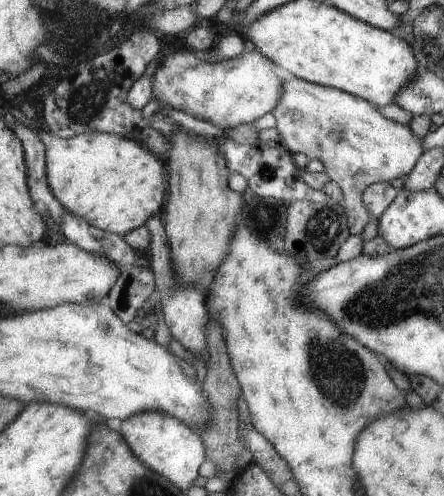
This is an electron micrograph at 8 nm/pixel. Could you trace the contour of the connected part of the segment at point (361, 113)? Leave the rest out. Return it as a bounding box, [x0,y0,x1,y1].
[271,75,425,236]

